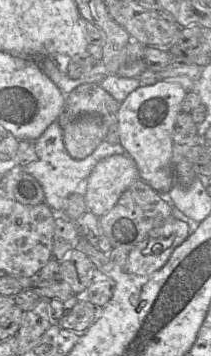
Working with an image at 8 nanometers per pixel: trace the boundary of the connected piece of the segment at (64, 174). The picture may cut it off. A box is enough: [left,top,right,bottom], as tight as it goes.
[22,121,126,211]

